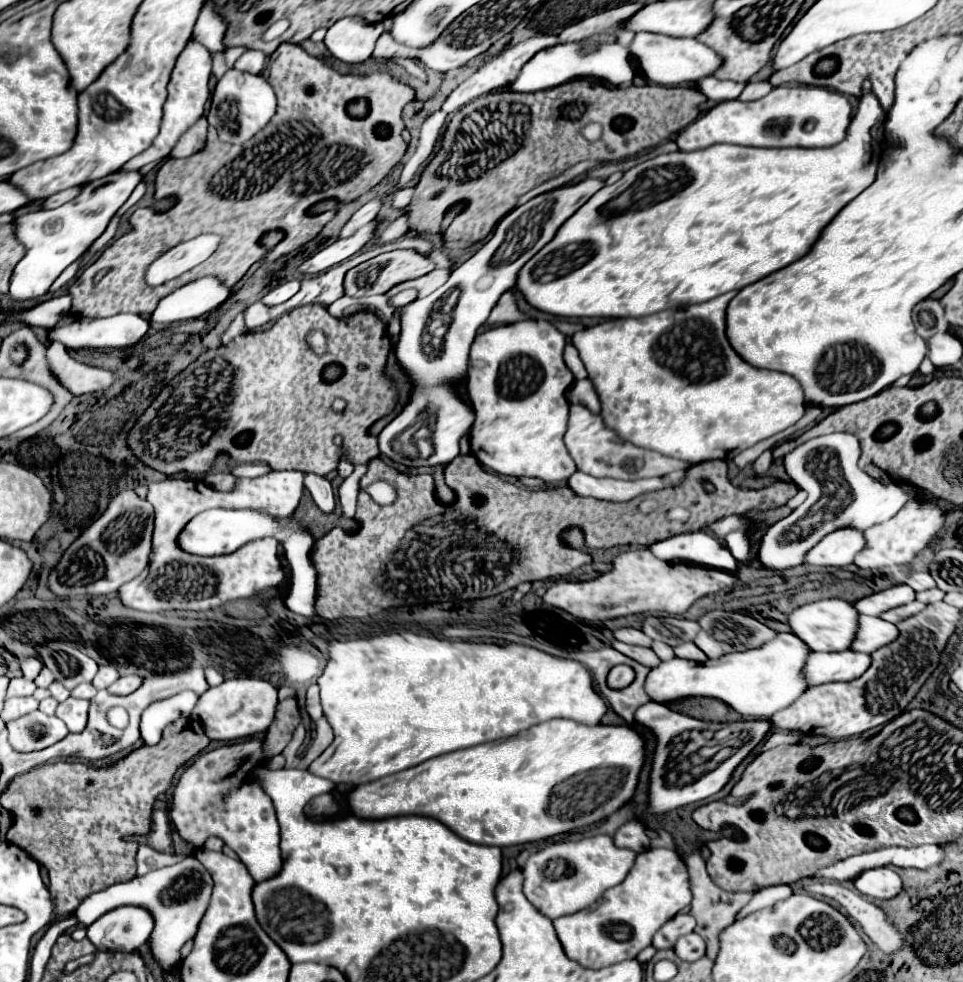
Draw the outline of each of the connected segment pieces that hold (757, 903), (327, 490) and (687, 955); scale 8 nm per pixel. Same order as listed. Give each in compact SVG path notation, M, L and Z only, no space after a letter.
M770 886L770 888L762 888L762 890L754 892L752 900L742 908L742 912L738 916L742 918L742 914L754 912L754 910L760 910L760 908L766 908L766 906L774 906L774 902L786 900L790 894L792 894L792 888L790 886Z
M306 474L304 476L304 486L312 494L312 498L320 506L320 510L324 510L324 512L332 512L334 510L334 506L336 506L336 502L334 502L334 490L332 490L330 480L326 476Z
M686 934L686 936L680 936L674 944L674 952L680 960L686 960L686 962L692 962L692 960L698 960L704 956L704 942L702 938L698 938L698 934Z

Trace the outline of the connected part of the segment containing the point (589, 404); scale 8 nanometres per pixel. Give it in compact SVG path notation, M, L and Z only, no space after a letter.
M576 380L568 390L570 404L584 404L592 412L600 412L600 402L590 380Z

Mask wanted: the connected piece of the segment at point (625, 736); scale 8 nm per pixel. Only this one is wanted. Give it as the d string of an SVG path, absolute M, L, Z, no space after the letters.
M552 720L552 722L532 726L524 732L520 732L518 736L512 736L504 742L488 742L488 744L478 744L472 748L458 750L458 752L448 752L448 754L430 758L414 768L406 768L402 772L378 778L374 782L360 784L346 794L346 806L348 806L350 814L356 814L358 818L372 818L372 820L384 820L390 816L406 816L406 814L434 818L434 820L442 822L444 826L448 826L454 834L458 834L464 840L470 840L474 844L490 844L490 846L502 848L502 846L526 844L526 842L542 842L542 840L548 840L548 838L554 838L554 836L560 836L560 834L566 834L576 828L584 828L584 826L590 826L594 822L608 818L612 812L616 812L620 806L624 806L632 798L634 788L638 784L638 774L640 774L642 764L644 764L644 740L640 738L640 734L636 730L632 730L628 726L604 726L604 724L584 726L574 720Z

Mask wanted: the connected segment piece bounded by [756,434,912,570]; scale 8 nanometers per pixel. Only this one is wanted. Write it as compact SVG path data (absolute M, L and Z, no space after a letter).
M830 434L808 440L784 458L790 480L806 490L810 498L790 516L772 524L762 536L756 558L772 570L786 570L802 564L802 554L816 546L826 534L838 528L868 530L874 524L886 522L912 498L898 484L882 484L858 468L858 440L850 434Z

